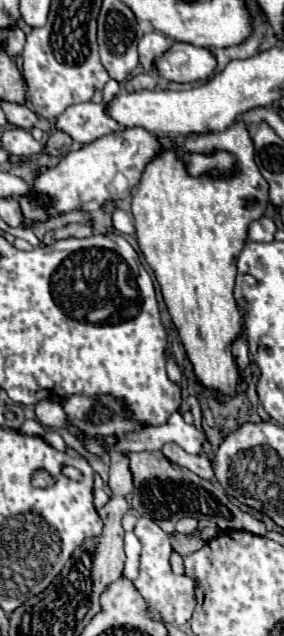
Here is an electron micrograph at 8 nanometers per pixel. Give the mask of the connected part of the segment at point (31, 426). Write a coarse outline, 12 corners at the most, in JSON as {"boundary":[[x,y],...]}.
{"boundary":[[26,420],[20,426],[22,434],[44,436],[42,424]]}

